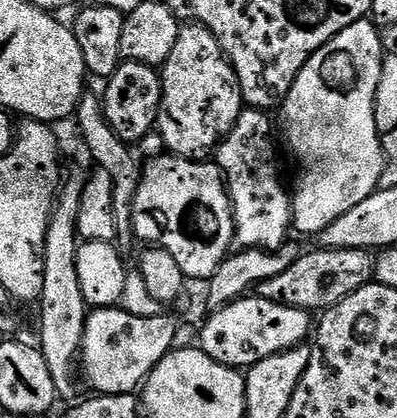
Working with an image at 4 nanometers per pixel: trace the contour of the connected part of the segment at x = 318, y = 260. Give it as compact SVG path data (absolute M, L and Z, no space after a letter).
M334 247L316 250L306 250L295 261L295 265L291 265L291 269L279 273L279 277L271 277L257 284L256 298L275 301L275 305L287 305L310 313L324 313L330 307L335 307L339 301L351 297L351 293L373 279L375 259L368 250Z

